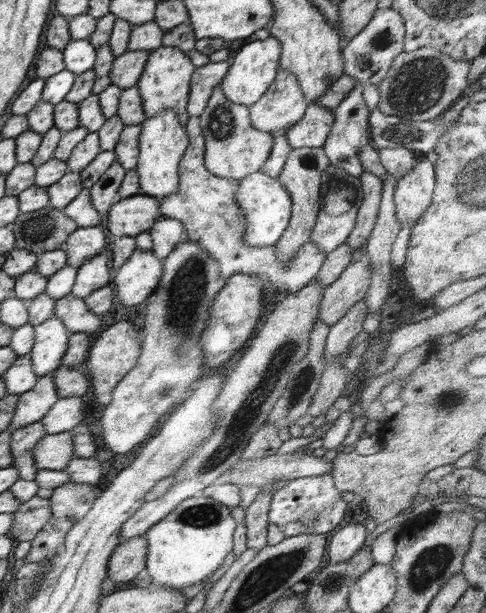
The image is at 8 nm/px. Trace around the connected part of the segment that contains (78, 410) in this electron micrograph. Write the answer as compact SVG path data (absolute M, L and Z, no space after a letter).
M80 397L60 398L42 418L46 434L71 431L84 420L84 404Z

